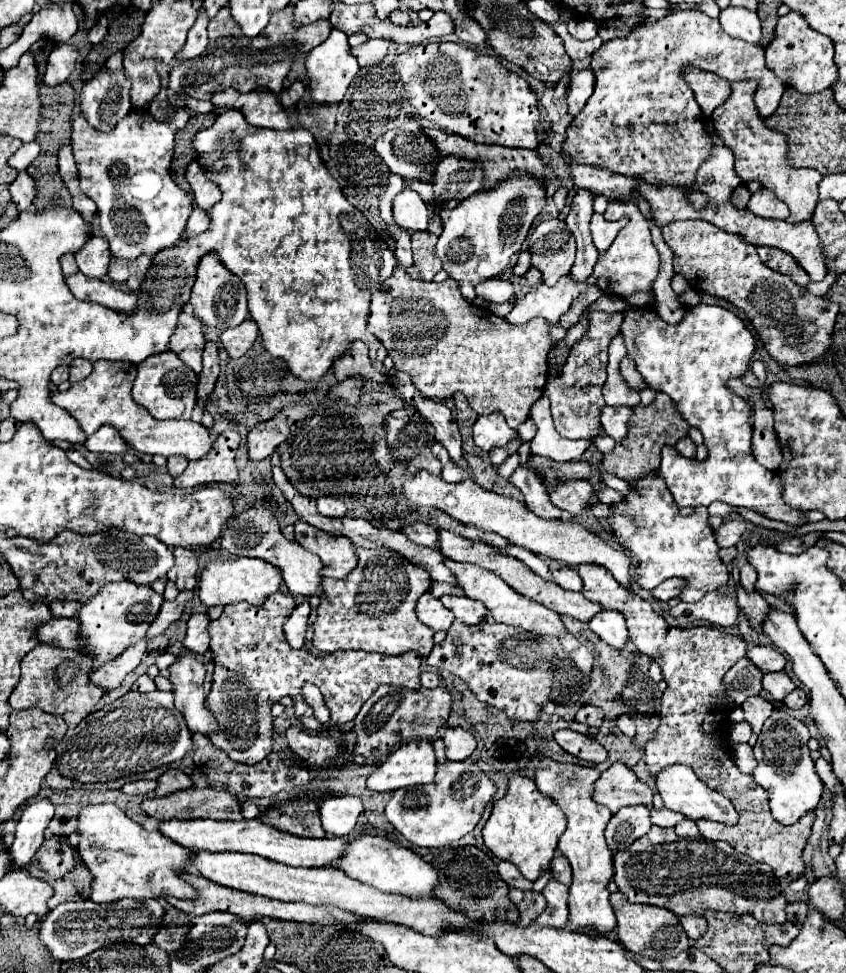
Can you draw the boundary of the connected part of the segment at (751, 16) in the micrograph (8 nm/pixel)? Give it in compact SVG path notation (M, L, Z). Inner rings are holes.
M729 6L729 8L721 10L719 22L729 36L751 42L751 44L759 44L761 22L759 22L757 12L737 8L737 6Z

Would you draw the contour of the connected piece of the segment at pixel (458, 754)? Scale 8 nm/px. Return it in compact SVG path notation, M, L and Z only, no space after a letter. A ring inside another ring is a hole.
M445 728L443 742L447 748L447 760L467 760L477 748L475 736L465 728Z

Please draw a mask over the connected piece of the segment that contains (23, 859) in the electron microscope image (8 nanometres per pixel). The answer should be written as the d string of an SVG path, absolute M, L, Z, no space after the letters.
M33 800L23 808L15 840L9 850L13 868L25 870L25 866L31 862L37 848L45 842L45 828L53 820L53 812L55 808L51 800Z

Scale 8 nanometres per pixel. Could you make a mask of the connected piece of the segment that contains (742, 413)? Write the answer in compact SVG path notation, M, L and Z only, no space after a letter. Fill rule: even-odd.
M697 304L687 308L687 316L681 324L671 326L663 322L655 310L651 308L635 308L629 306L625 310L625 322L621 326L627 356L635 360L637 370L641 372L645 384L655 392L665 392L675 402L675 408L685 418L689 426L695 426L705 436L705 446L709 450L709 458L705 462L683 458L675 452L675 448L663 448L659 474L667 482L667 488L677 504L677 508L685 506L709 506L711 502L719 500L731 506L745 506L757 514L767 516L769 520L779 520L791 526L803 526L807 524L807 518L803 512L787 506L783 502L783 484L777 472L771 472L755 462L751 454L751 408L745 406L745 400L735 396L725 382L731 378L745 376L745 370L749 366L751 354L755 350L755 338L745 328L745 324L729 310L721 306L709 306L709 304Z

